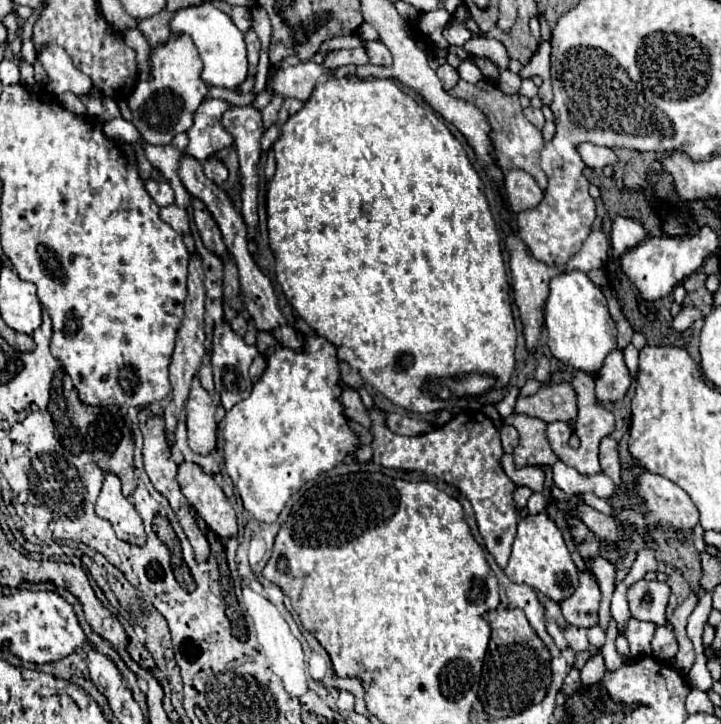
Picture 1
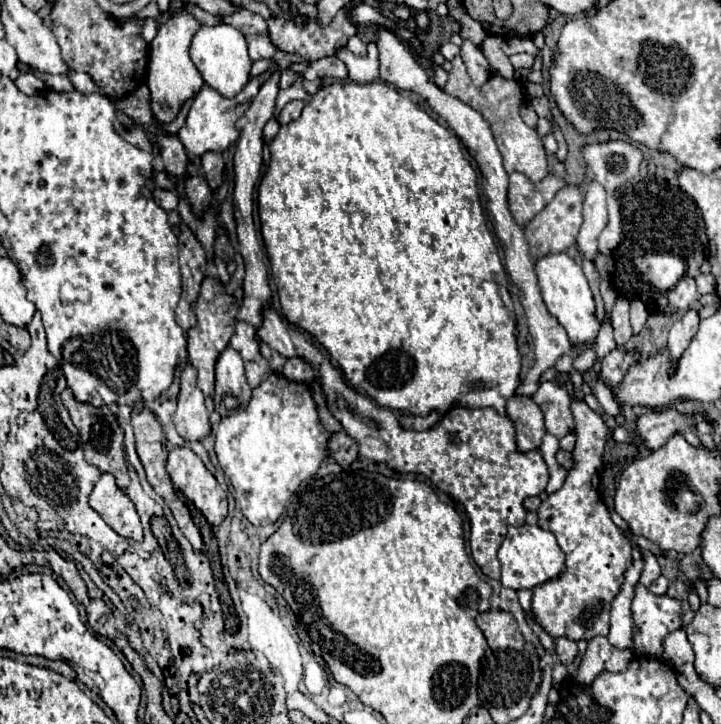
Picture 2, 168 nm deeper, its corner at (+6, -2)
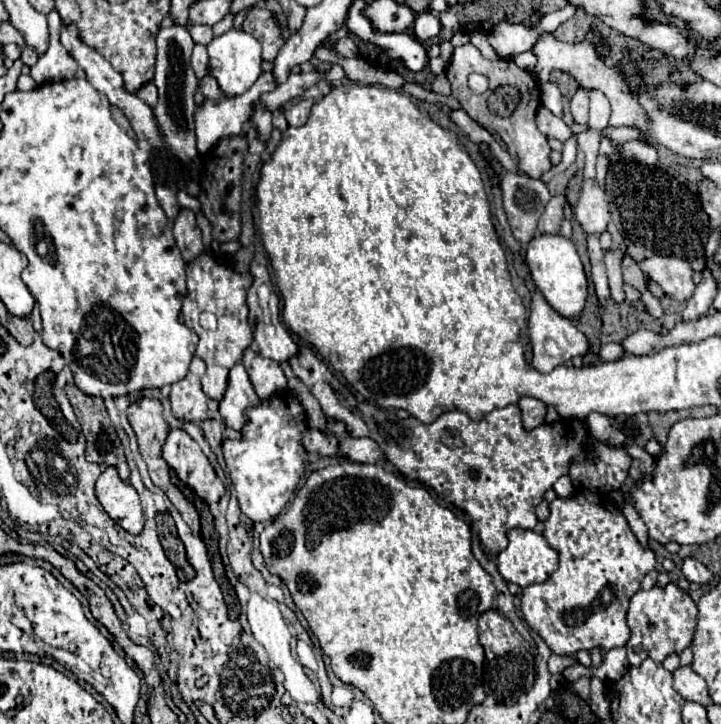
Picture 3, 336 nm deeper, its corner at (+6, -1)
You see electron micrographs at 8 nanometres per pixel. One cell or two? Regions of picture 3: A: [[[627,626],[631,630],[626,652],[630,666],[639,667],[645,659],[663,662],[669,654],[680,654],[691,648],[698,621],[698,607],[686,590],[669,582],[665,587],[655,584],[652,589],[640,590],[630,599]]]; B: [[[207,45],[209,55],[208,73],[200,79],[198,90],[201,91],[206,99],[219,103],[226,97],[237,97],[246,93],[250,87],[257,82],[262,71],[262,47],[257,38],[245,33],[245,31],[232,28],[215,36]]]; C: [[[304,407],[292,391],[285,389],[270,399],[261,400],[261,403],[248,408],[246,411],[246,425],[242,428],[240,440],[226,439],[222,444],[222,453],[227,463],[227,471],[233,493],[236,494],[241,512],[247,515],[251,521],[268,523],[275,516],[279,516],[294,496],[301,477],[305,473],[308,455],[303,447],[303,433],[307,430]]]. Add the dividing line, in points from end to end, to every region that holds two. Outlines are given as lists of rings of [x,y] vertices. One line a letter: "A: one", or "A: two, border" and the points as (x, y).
A: one
B: two, border (209, 71), (216, 80), (220, 90), (226, 96)
C: one

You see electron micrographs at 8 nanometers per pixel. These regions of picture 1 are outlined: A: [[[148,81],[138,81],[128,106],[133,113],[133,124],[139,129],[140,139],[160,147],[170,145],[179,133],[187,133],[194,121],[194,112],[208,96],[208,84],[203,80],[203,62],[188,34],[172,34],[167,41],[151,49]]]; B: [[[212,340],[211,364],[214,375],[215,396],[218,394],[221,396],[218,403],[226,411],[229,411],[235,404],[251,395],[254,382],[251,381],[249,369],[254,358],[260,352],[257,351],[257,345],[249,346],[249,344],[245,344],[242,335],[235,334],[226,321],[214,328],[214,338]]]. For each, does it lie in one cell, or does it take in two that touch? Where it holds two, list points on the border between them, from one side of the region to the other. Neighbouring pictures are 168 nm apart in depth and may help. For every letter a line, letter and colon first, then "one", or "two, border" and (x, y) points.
A: one
B: one

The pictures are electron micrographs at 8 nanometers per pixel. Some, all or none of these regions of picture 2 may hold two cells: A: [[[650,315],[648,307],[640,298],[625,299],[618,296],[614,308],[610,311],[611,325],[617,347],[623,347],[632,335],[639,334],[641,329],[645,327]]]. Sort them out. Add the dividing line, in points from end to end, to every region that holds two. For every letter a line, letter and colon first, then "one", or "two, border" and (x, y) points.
A: two, border (630, 299), (629, 323), (632, 334)

